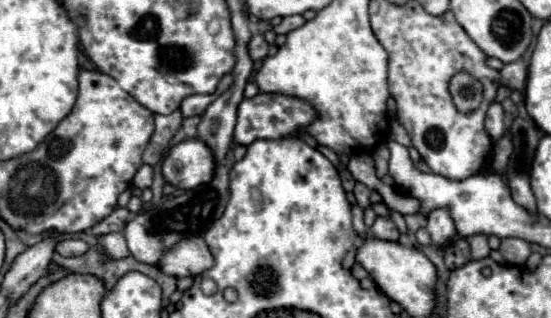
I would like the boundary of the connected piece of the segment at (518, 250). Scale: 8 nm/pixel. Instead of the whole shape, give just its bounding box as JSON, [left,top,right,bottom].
[499,238,531,266]

